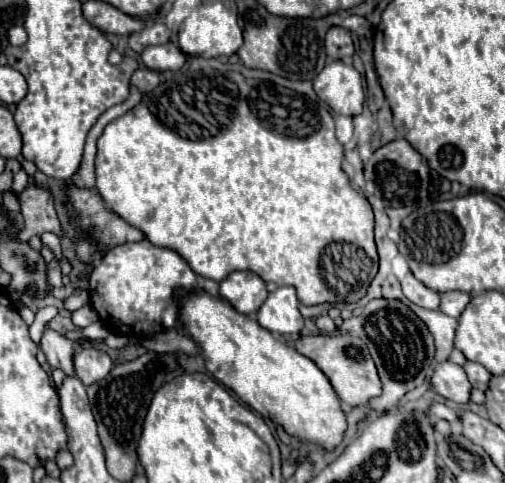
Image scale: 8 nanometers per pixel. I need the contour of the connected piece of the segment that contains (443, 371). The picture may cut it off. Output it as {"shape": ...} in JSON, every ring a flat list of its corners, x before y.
{"shape":[[450,360,434,366,432,386,440,396,444,396,456,404,468,404,470,402,472,384,470,384,464,368,450,362]]}

